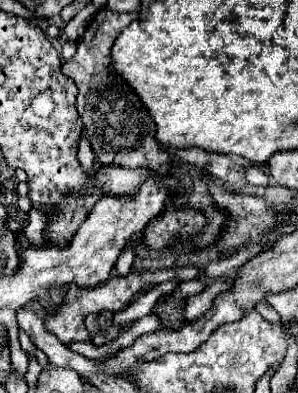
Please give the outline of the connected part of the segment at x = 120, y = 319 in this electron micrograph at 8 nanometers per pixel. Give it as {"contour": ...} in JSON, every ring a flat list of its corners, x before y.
{"contour":[[175,280,175,282,165,282,165,284,157,284,157,286,153,286,151,290,143,292,133,304,129,304,125,310,121,310,121,312,117,312,117,314,113,316,113,326,123,328,127,322,135,322,135,320,147,316,147,314,151,312,151,308,155,306,155,302,157,302,161,296,173,294,173,290,175,290,179,284,181,284,179,280]]}

